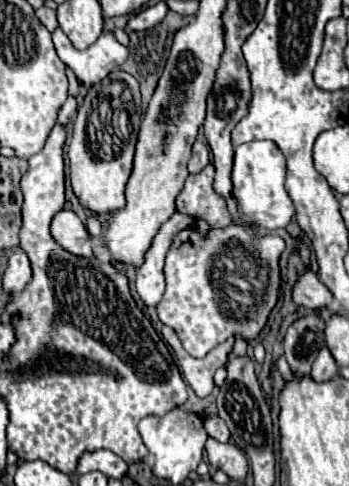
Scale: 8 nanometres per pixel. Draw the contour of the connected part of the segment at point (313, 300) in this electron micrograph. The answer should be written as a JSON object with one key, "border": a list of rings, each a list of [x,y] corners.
{"border":[[[305,270],[305,272],[301,272],[299,282],[293,290],[293,300],[295,300],[297,306],[309,308],[309,310],[321,310],[321,308],[327,308],[333,302],[333,294],[317,278],[315,272]]]}

